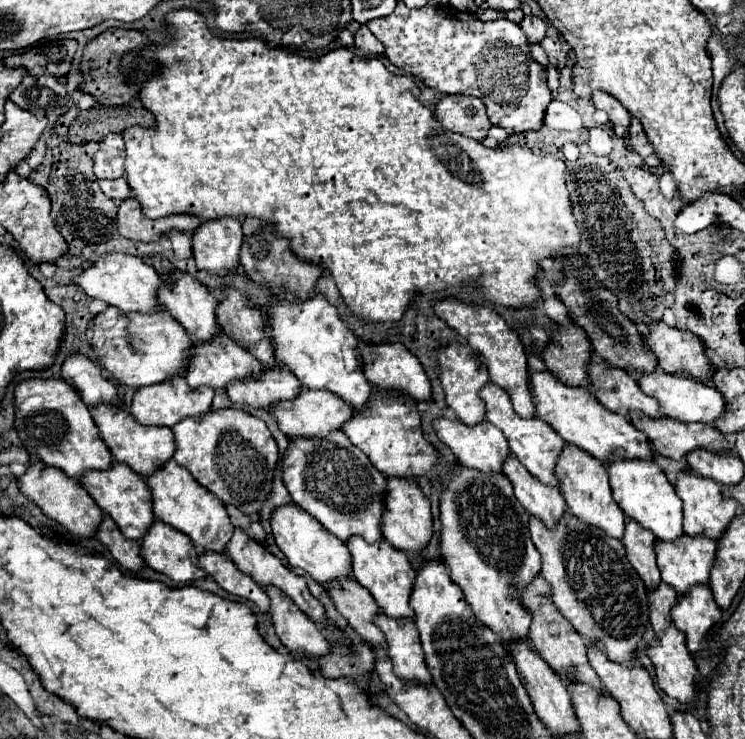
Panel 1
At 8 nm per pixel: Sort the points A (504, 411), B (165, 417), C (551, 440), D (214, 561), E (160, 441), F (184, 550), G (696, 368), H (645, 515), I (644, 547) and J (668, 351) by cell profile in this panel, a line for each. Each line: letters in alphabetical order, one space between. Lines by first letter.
A C
B
D
E
F
G J
H
I

